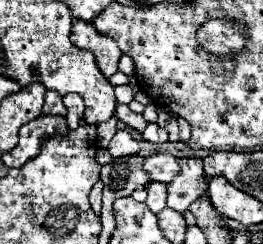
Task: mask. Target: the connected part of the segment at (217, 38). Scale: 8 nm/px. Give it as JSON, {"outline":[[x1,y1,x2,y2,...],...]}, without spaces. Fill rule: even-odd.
{"outline":[[209,20,197,32,199,44,217,56,231,56,239,52,245,44,243,24,233,24,229,20]]}

